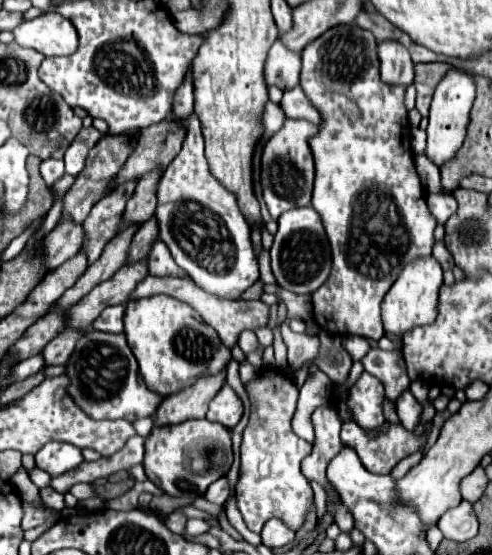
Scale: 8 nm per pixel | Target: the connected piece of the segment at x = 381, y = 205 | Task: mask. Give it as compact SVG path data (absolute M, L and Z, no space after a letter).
M341 24L335 26L333 30L327 30L325 34L321 34L315 42L311 42L305 50L303 50L303 68L301 68L301 88L305 90L307 98L319 108L321 116L323 116L323 124L319 128L319 132L309 140L311 150L313 150L313 158L315 163L315 178L312 192L312 205L319 216L321 222L325 226L329 244L331 244L331 258L333 258L333 268L331 268L331 276L327 278L327 282L315 290L311 294L311 302L313 302L313 316L315 322L327 330L329 334L339 334L339 336L363 336L371 342L377 342L379 338L385 336L383 324L381 324L381 302L385 298L385 294L389 292L391 284L397 280L399 272L403 270L403 266L407 262L411 262L417 256L429 256L431 248L435 244L435 236L433 230L437 226L437 220L433 218L431 210L425 204L425 190L421 186L421 178L413 166L413 150L411 150L411 142L409 142L409 122L407 122L407 110L403 104L403 94L405 88L403 86L389 86L385 82L381 82L379 78L379 58L377 58L377 44L371 32L361 30L355 24Z

